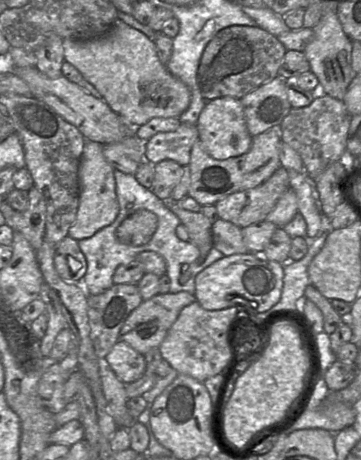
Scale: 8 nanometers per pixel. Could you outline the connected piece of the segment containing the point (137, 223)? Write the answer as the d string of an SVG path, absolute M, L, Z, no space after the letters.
M140 209L122 221L116 230L116 236L120 243L141 246L151 240L157 226L157 216L151 211Z

